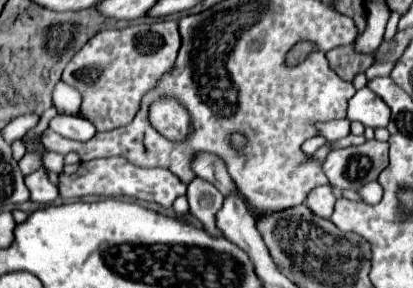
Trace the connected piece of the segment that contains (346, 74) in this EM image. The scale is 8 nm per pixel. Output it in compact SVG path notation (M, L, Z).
M352 45L328 51L326 59L342 81L352 81L356 73L364 73L374 63L374 55L358 55Z

